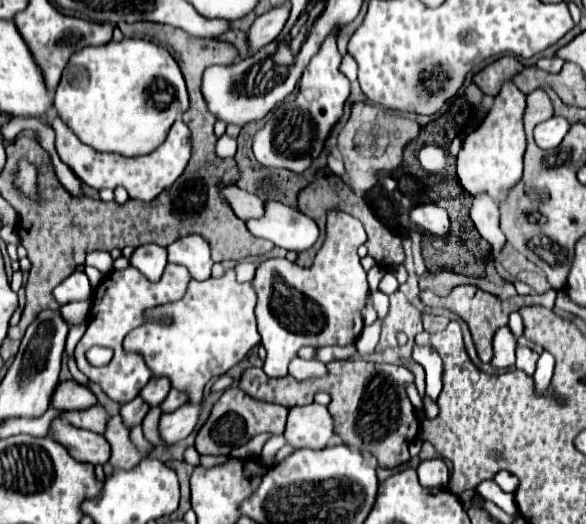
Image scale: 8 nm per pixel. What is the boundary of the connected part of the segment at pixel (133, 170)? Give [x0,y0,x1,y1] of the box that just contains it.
[51,118,191,202]

